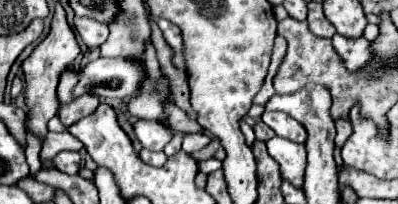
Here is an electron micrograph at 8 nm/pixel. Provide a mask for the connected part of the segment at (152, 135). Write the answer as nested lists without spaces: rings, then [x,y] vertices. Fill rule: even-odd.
[[[140,120],[140,122],[134,122],[132,128],[134,128],[138,142],[146,150],[162,150],[172,138],[170,130],[166,130],[164,126],[158,126],[158,122],[142,122]]]

